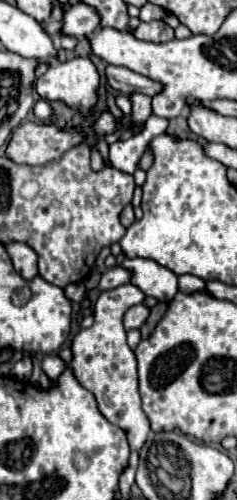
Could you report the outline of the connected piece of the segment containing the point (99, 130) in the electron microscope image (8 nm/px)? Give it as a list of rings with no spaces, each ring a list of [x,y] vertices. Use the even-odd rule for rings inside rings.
[[[101,112],[99,118],[95,118],[91,126],[93,126],[95,134],[109,134],[115,130],[115,118],[111,112]]]

